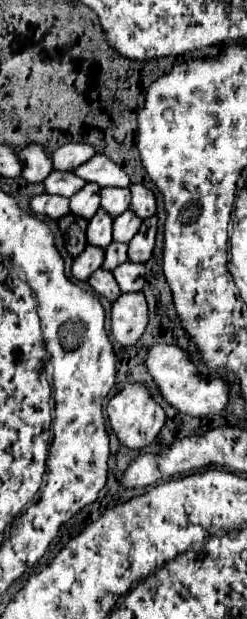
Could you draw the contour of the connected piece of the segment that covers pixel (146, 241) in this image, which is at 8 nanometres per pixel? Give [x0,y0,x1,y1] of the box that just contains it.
[128,216,158,264]

